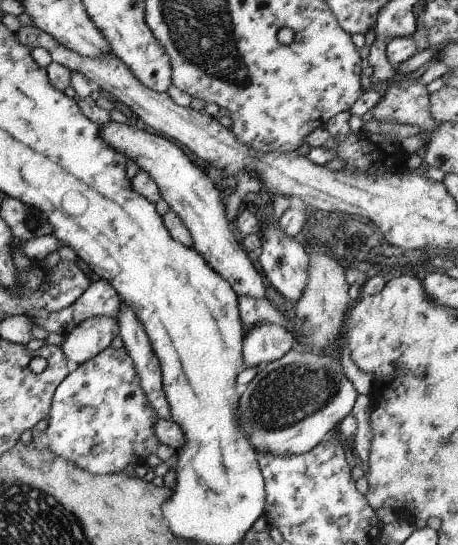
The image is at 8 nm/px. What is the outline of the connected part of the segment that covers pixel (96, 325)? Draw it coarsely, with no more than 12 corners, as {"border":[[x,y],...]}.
{"border":[[92,316],[70,330],[59,347],[79,365],[117,335],[115,317]]}

